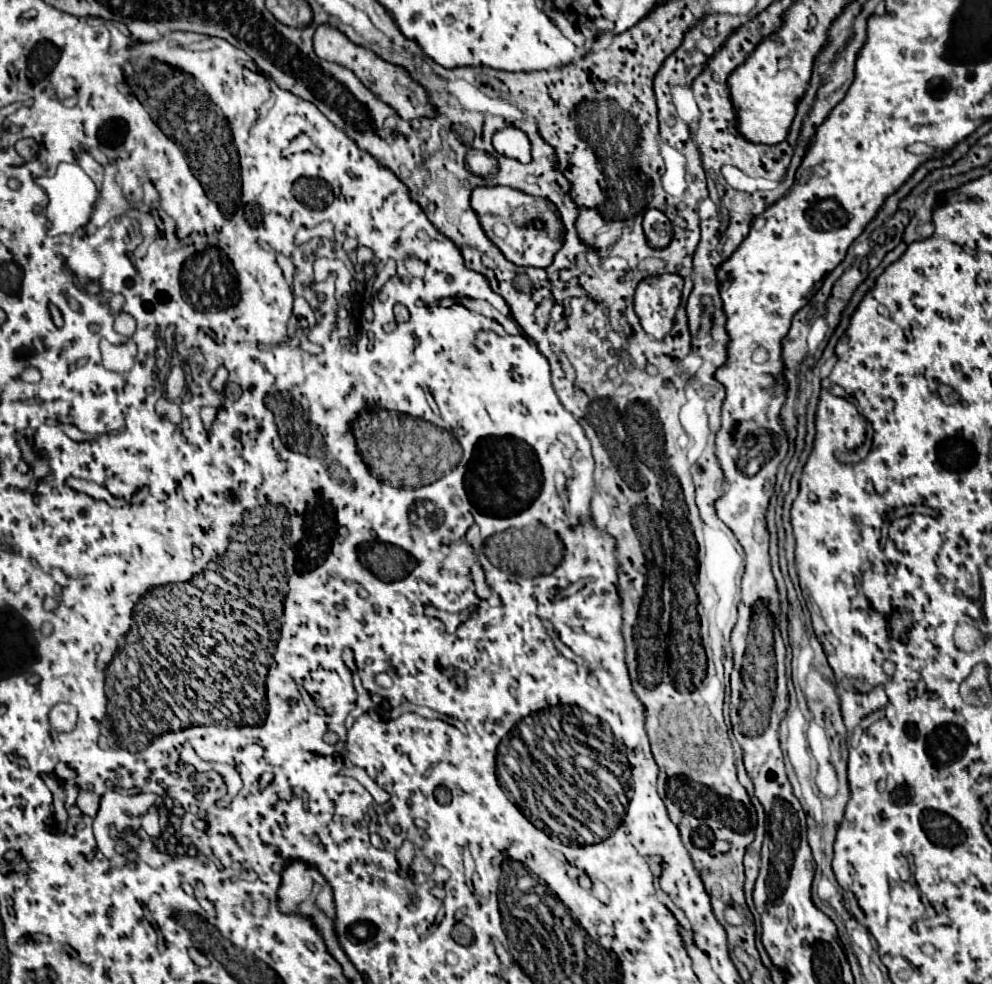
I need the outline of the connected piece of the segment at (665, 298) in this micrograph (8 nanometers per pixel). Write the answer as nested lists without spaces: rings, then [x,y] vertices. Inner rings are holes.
[[[679,274],[649,276],[641,280],[635,292],[635,312],[647,334],[663,340],[673,324],[681,304],[683,278]]]

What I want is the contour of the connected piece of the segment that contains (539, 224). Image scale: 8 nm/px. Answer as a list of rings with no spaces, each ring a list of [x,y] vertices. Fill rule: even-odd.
[[[505,186],[475,188],[471,194],[471,206],[479,214],[485,234],[497,244],[497,248],[503,252],[503,256],[517,266],[547,268],[547,266],[551,266],[555,254],[563,246],[563,234],[565,234],[563,224],[557,230],[559,232],[557,238],[549,236],[549,222],[547,222],[545,210],[543,210],[543,206],[547,206],[547,202],[543,198],[531,198],[529,194],[523,194],[521,190],[505,188]],[[499,222],[507,228],[507,234],[503,238],[499,238],[495,234],[495,224],[499,224]]]

